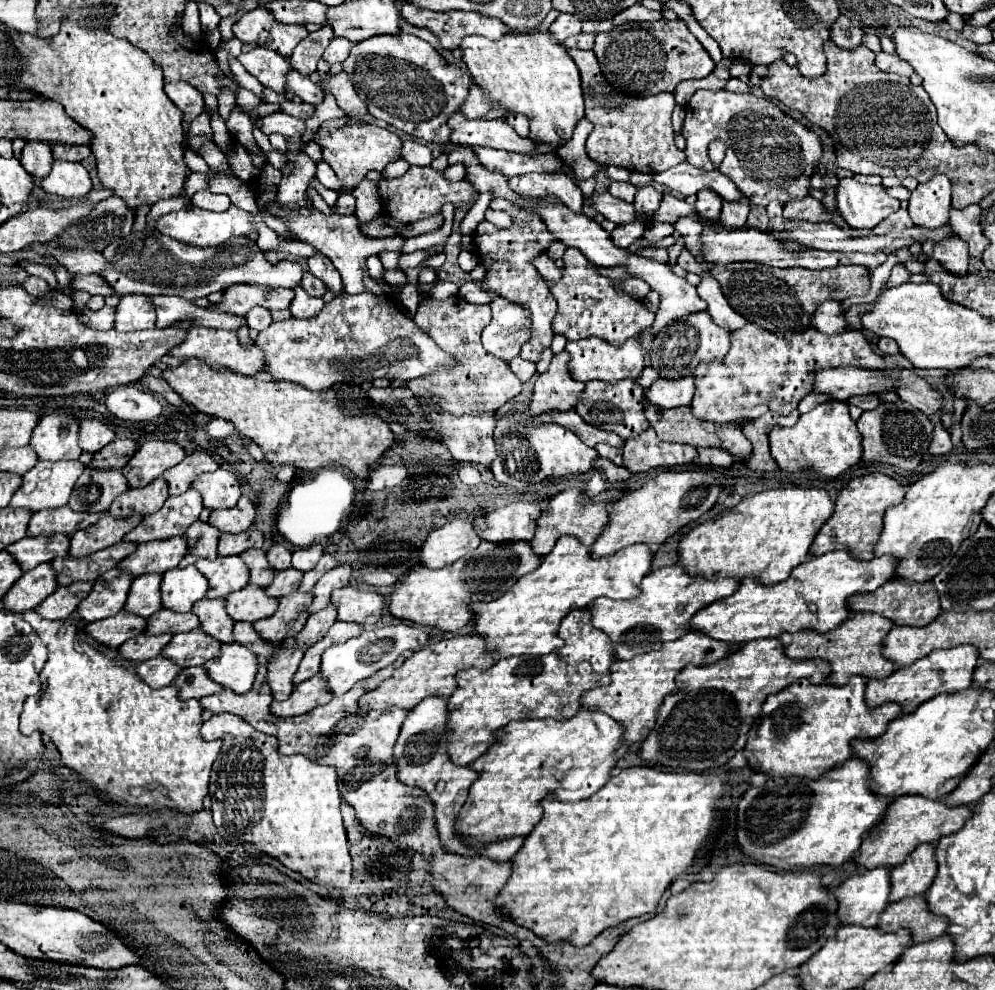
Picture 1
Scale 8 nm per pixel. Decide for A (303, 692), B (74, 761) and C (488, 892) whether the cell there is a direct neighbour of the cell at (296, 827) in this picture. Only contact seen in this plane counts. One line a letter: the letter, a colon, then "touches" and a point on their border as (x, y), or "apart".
A: apart
B: touches (216, 755)
C: touches (282, 753)

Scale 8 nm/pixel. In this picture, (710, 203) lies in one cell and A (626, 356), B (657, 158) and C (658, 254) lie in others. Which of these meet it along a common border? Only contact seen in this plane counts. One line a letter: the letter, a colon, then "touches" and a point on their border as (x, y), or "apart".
A: apart
B: apart
C: apart

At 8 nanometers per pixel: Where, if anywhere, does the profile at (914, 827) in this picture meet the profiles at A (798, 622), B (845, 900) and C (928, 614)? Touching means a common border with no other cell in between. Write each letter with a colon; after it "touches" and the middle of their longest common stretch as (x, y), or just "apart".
A: apart
B: touches (875, 867)
C: apart

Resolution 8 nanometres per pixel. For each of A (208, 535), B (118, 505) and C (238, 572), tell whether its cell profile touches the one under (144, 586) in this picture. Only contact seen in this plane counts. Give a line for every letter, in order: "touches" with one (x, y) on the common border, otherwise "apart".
A: apart
B: apart
C: apart

